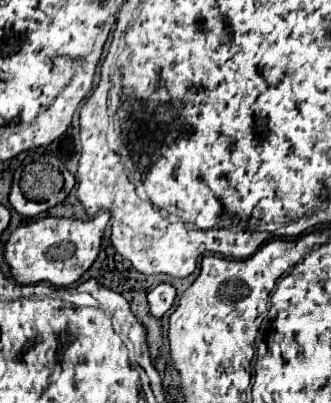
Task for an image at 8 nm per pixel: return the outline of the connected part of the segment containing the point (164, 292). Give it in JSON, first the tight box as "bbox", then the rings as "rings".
{"bbox":[148,284,176,318],"rings":[[[158,284],[152,292],[148,292],[148,304],[150,304],[150,314],[156,318],[162,318],[164,312],[170,310],[174,304],[176,292],[170,284]]]}

